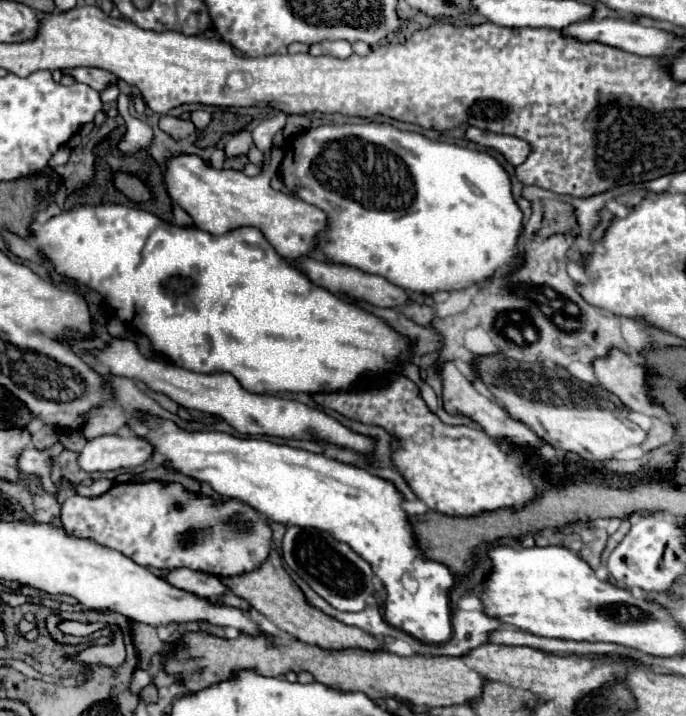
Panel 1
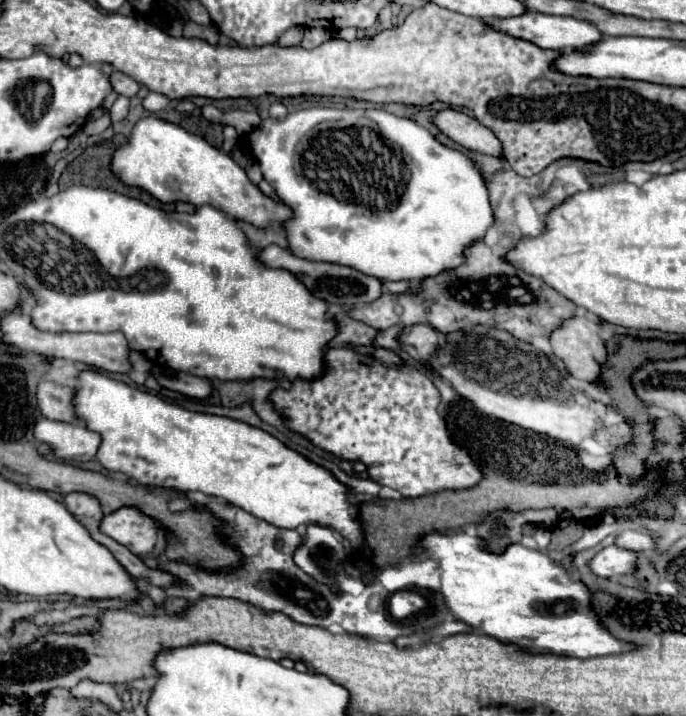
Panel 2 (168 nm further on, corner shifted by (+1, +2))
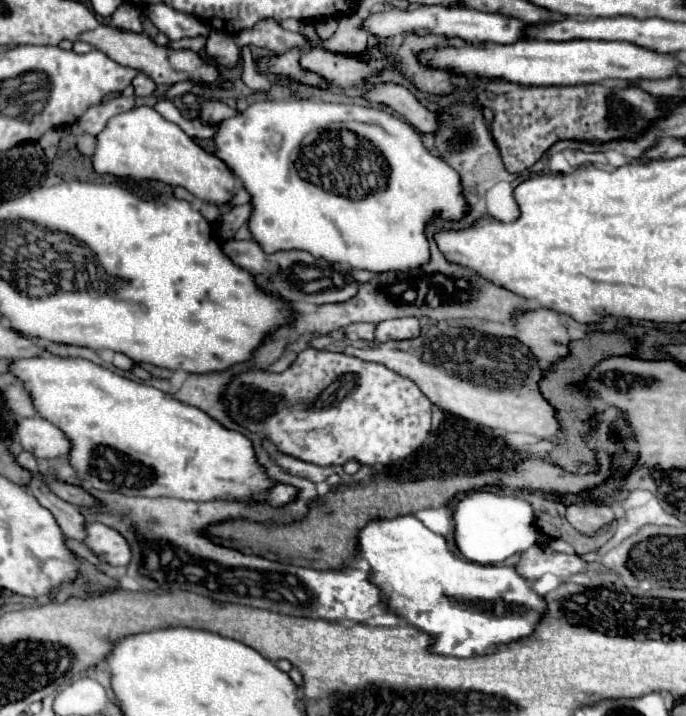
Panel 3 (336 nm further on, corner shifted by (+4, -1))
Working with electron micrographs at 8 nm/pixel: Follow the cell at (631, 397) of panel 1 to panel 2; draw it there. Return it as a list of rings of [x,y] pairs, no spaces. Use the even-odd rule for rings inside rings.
[[[581,313],[571,317],[569,321],[565,321],[559,329],[553,331],[551,335],[551,345],[555,349],[555,355],[559,359],[563,359],[563,363],[567,365],[569,373],[591,385],[593,389],[607,393],[607,385],[603,385],[603,381],[599,381],[599,373],[603,373],[603,361],[607,361],[607,347],[605,341],[599,337],[599,331],[603,327],[603,321],[599,317],[595,317],[593,313]]]

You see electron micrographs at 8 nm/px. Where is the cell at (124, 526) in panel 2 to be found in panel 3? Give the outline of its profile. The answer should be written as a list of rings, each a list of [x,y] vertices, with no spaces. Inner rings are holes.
[[[86,524],[86,538],[82,544],[108,566],[126,566],[132,558],[128,542],[104,524]]]

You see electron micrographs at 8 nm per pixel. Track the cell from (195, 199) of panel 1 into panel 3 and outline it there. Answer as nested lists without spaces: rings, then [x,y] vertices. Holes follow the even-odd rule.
[[[138,106],[128,112],[116,114],[108,120],[104,130],[96,134],[96,150],[92,154],[92,166],[98,174],[114,174],[120,178],[132,178],[136,182],[160,180],[170,186],[184,186],[196,198],[222,206],[230,200],[234,174],[214,154],[204,152],[180,126],[162,118],[150,106]]]

